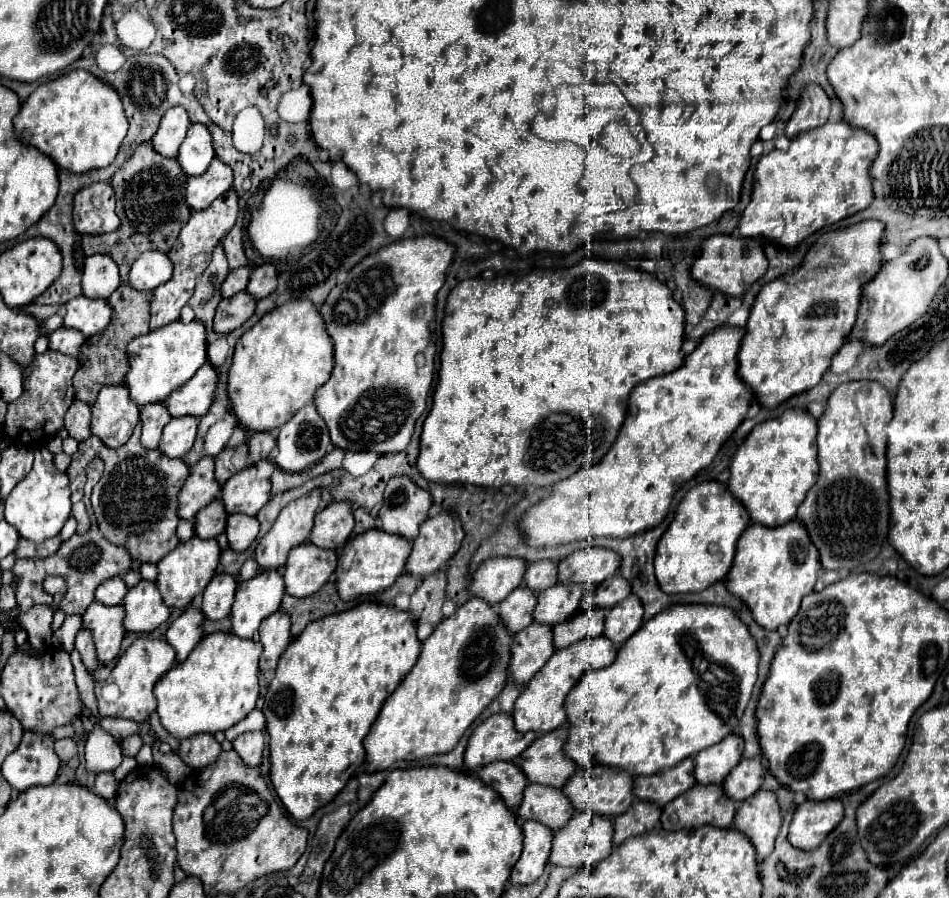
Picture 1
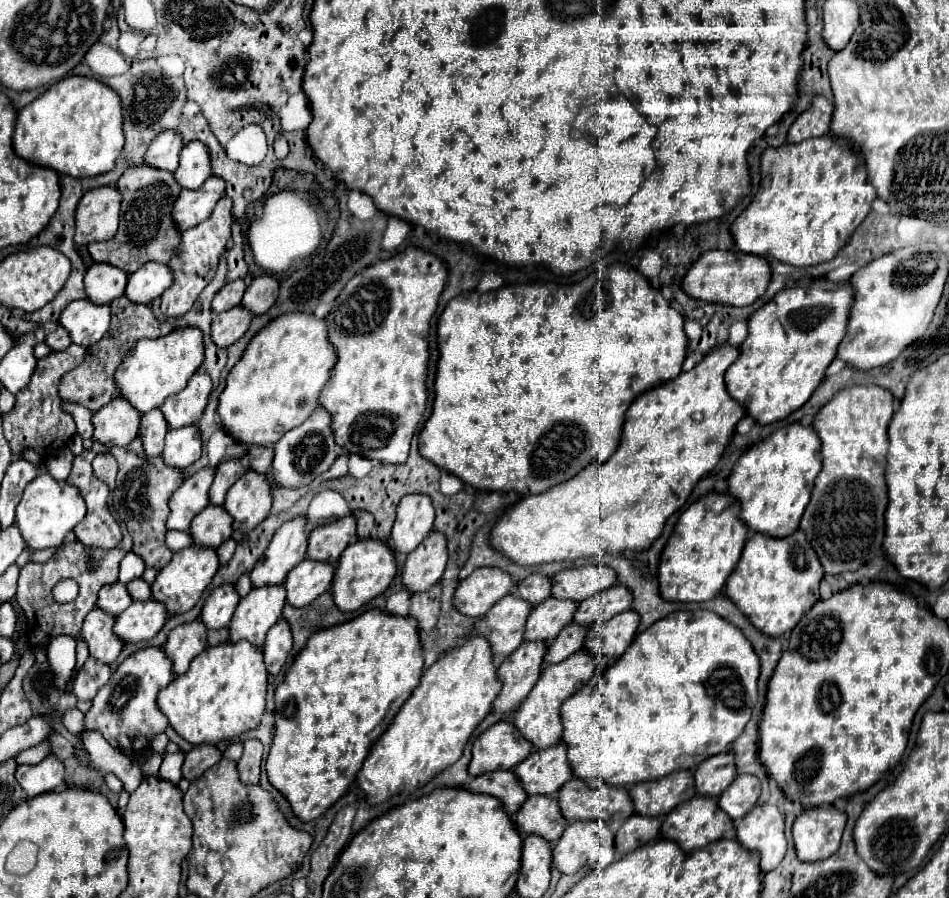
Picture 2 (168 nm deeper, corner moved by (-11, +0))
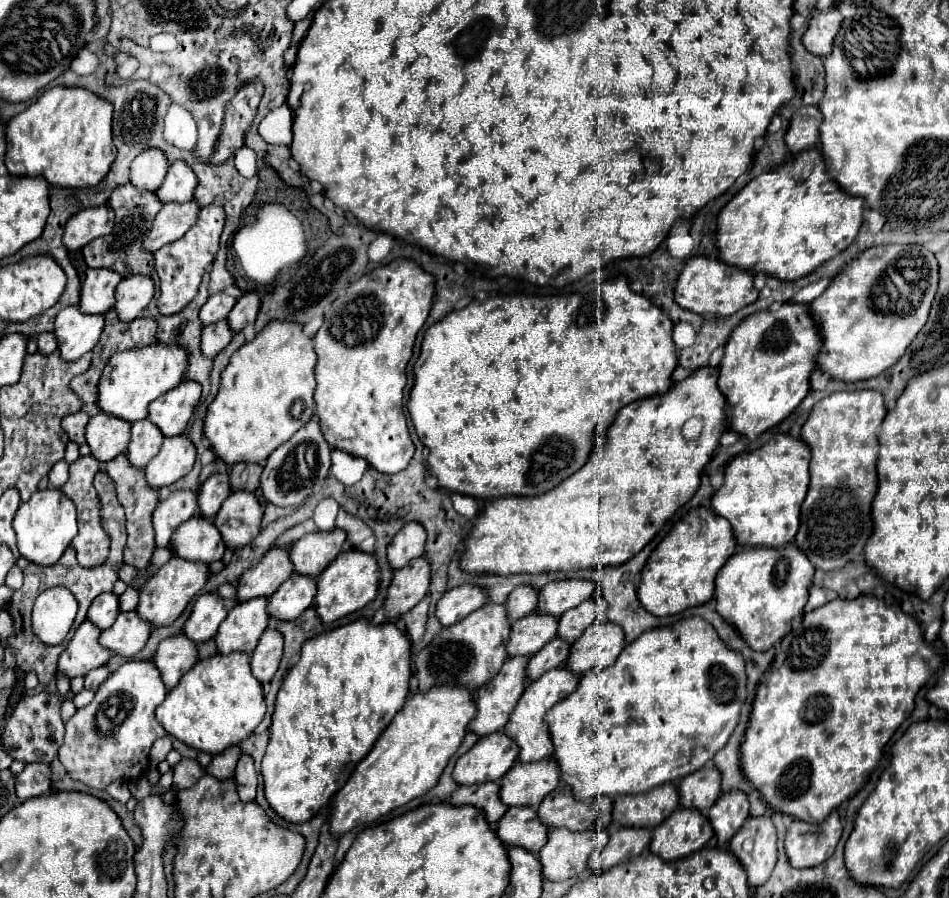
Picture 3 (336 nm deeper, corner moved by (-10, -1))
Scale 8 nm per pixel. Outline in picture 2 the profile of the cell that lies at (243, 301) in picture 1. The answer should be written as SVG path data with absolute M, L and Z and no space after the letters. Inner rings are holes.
M234 307L234 309L228 309L224 313L214 315L212 341L218 347L224 347L224 349L230 347L246 333L250 321L252 321L252 313L248 313L242 307Z

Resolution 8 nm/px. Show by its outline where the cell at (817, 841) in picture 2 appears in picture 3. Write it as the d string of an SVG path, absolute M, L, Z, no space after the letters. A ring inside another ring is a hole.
M831 812L817 826L803 820L793 820L785 836L785 850L791 866L811 868L823 864L835 852L841 834L843 824L837 812Z

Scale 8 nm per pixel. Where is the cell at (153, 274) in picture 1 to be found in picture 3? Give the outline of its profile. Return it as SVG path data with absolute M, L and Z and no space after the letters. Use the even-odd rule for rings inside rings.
M135 274L131 278L123 278L121 284L117 286L115 310L123 322L131 322L143 314L153 296L155 296L155 282L151 276Z

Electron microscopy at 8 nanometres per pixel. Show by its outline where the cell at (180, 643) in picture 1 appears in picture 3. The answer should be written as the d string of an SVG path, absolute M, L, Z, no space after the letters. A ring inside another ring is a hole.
M185 634L165 638L153 656L153 662L159 668L167 688L173 688L181 680L181 676L195 666L197 660L197 644Z

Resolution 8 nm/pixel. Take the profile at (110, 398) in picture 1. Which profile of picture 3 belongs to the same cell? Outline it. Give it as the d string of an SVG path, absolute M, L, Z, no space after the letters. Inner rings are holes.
M99 412L87 422L87 444L97 460L111 460L127 450L131 440L131 424L107 412Z

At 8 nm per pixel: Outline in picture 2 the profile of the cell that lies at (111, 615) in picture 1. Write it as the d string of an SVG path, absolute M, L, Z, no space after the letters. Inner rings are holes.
M92 609L80 629L80 637L88 645L90 657L106 665L116 661L116 657L124 647L112 633L112 625L114 617L110 617L102 609Z

